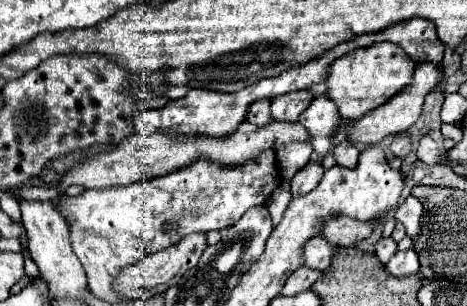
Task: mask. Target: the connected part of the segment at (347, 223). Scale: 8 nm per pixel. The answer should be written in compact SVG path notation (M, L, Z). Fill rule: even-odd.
M334 217L326 221L326 227L322 229L320 235L330 239L330 243L334 245L352 247L358 241L368 239L380 221L382 221L380 217L364 223L358 223L358 219L350 219L350 217Z

